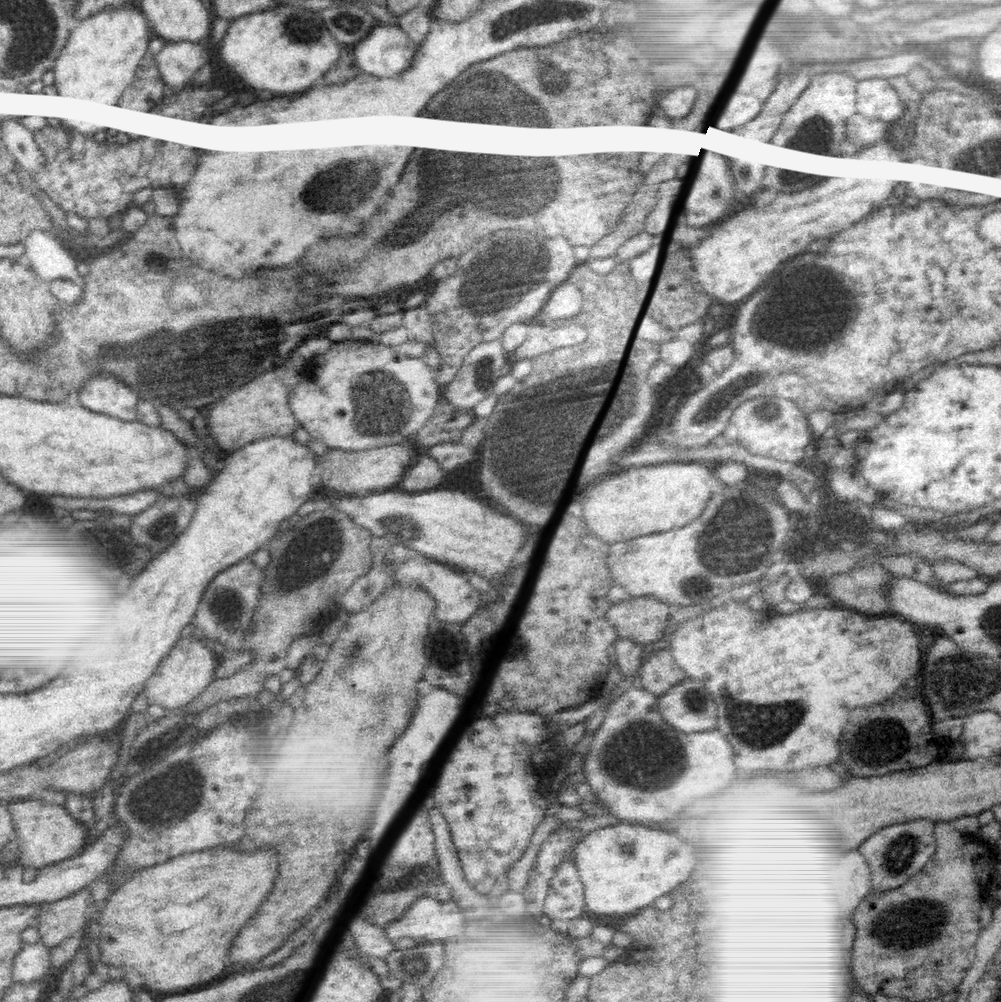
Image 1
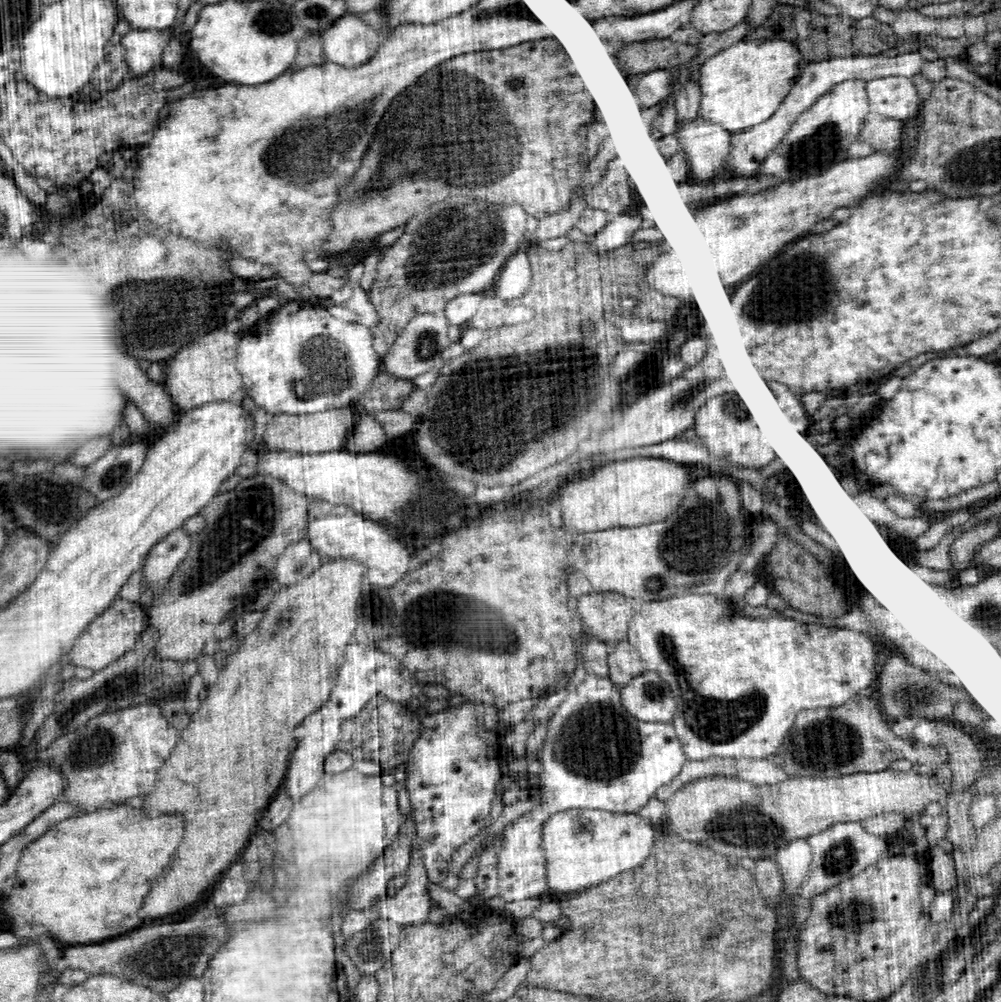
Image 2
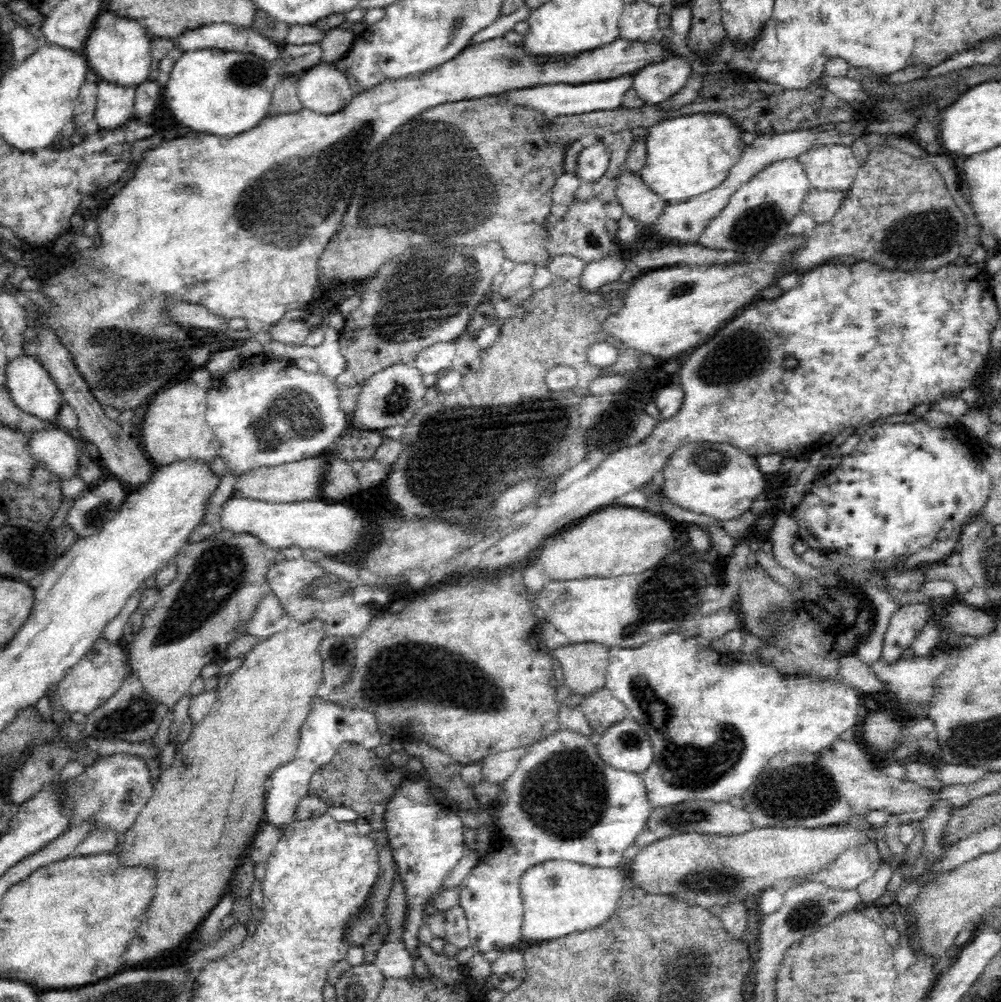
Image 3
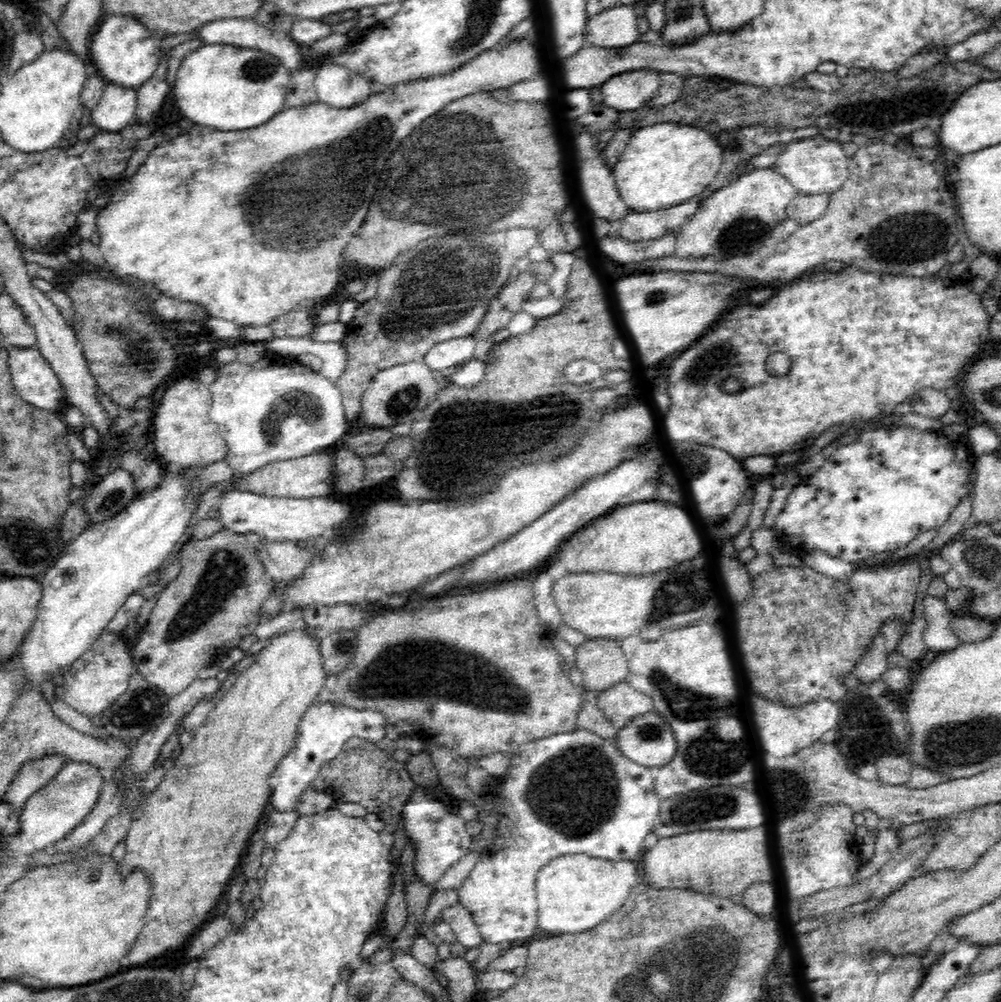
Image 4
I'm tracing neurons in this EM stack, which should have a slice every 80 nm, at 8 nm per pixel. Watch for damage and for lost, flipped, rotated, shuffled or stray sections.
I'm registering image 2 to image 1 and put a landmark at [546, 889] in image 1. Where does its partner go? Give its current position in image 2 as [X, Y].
[501, 871]

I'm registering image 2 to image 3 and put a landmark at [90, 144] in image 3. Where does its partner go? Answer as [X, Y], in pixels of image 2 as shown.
[117, 93]

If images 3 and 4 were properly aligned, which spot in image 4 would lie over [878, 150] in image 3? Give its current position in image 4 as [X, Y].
[871, 152]

